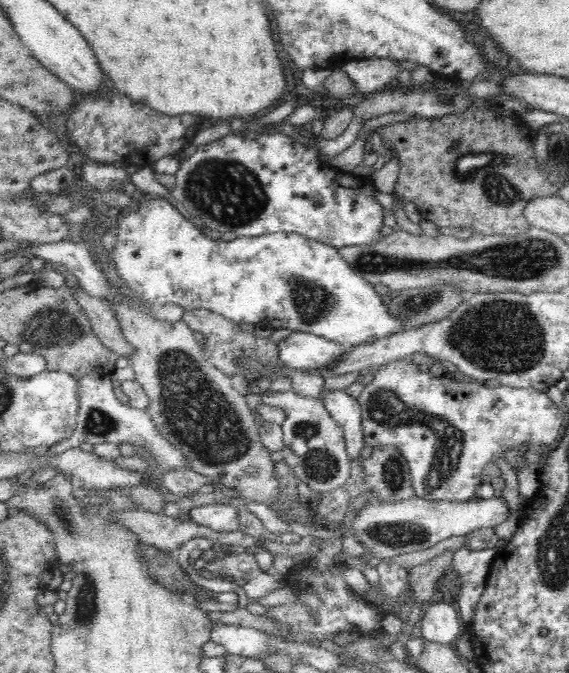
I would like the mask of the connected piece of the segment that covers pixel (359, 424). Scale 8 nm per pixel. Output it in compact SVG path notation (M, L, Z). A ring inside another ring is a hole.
M334 391L323 396L323 403L328 412L344 427L347 454L352 463L356 463L360 478L358 483L365 483L367 476L363 474L364 460L361 458L362 448L367 444L363 427L363 413L359 401L348 396L345 391Z

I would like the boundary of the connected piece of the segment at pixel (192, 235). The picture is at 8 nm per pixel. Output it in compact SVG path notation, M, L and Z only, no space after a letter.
M156 195L150 200L140 201L138 210L125 214L121 222L116 226L115 237L114 270L116 270L117 275L126 285L128 291L135 295L135 298L152 305L177 304L185 308L186 311L194 312L204 309L228 317L230 320L236 321L236 323L247 323L254 326L260 324L260 322L268 322L268 324L271 322L272 326L278 329L290 329L293 332L312 332L318 336L324 336L328 340L334 340L350 346L366 343L368 338L390 338L390 336L400 334L400 332L408 329L408 322L410 321L406 317L400 317L396 313L392 313L388 305L382 301L382 295L374 290L374 285L364 280L364 277L361 277L357 272L354 272L352 267L342 259L337 248L324 245L320 241L309 239L304 235L278 233L262 236L237 236L231 241L222 240L221 238L214 240L214 238L206 236L202 232L202 228L186 219L168 199Z

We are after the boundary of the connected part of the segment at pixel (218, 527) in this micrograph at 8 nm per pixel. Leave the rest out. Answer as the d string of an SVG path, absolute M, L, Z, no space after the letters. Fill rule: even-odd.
M230 503L205 504L189 512L196 524L220 532L242 532L240 510Z

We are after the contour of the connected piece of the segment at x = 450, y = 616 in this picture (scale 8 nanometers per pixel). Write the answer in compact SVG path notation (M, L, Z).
M442 598L430 604L421 620L421 636L434 644L454 646L461 636L461 624L450 599Z

